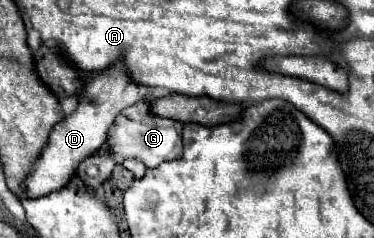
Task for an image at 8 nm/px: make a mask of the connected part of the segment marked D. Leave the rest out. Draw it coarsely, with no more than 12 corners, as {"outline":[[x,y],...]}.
{"outline":[[120,66],[52,128],[26,196],[66,188],[124,108],[146,98]]}

